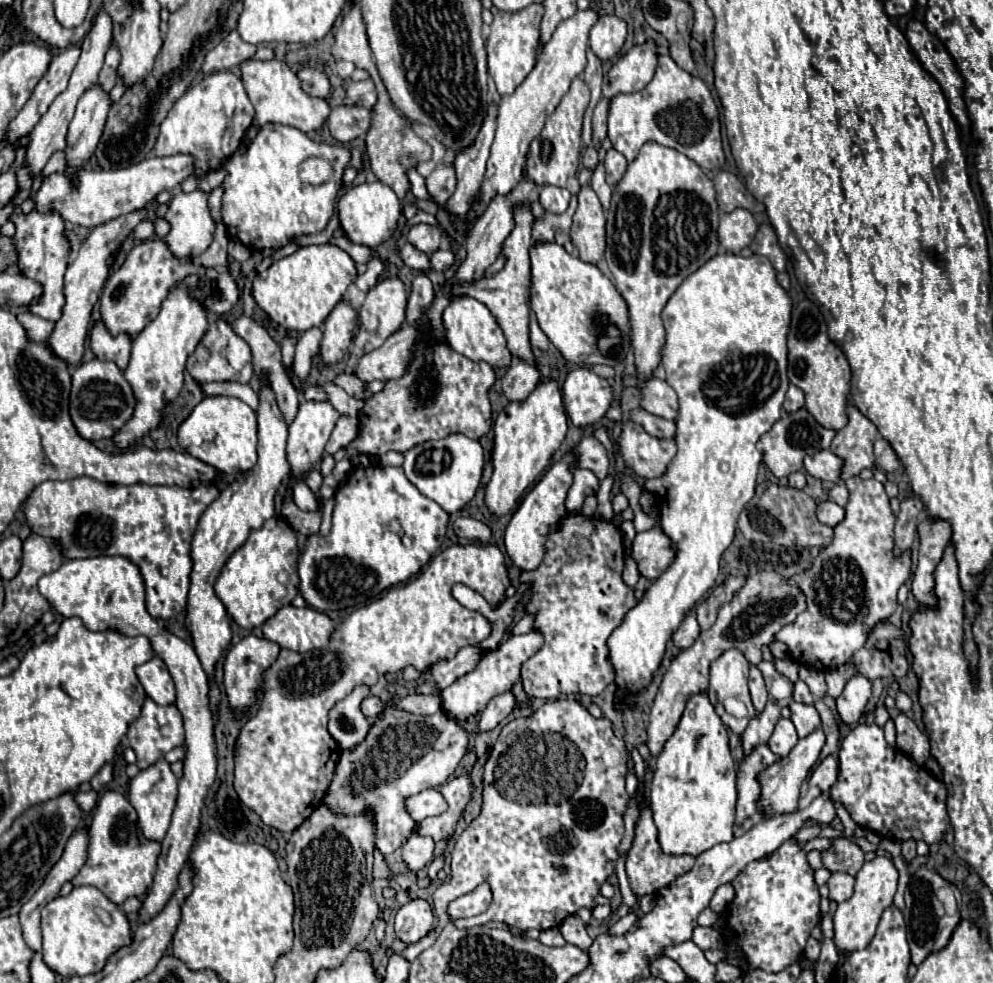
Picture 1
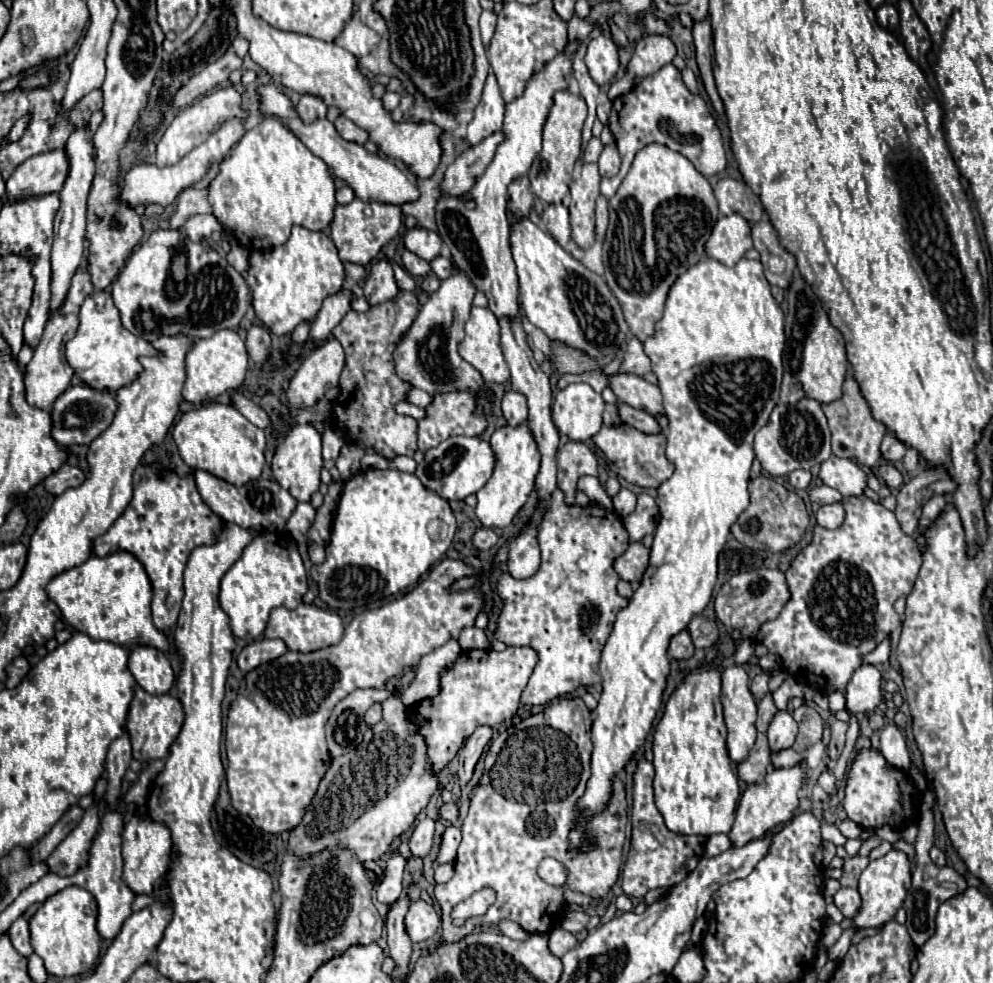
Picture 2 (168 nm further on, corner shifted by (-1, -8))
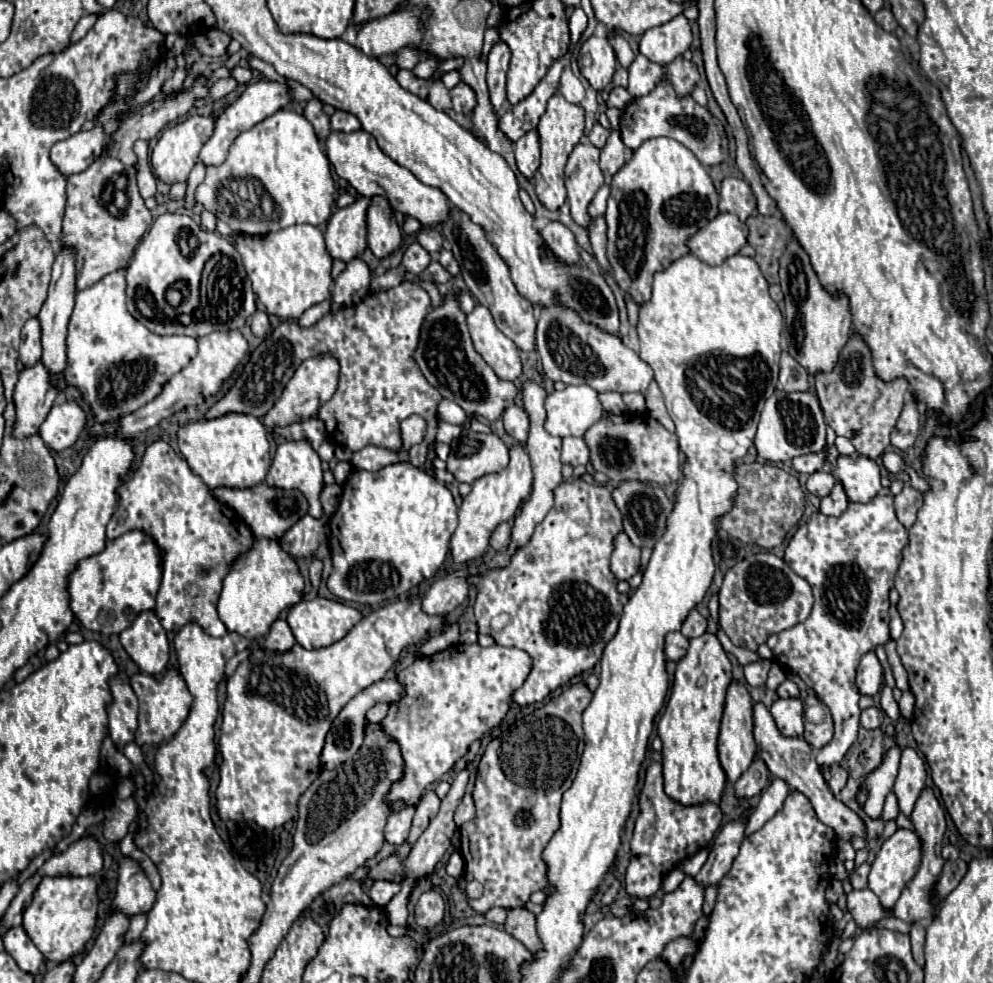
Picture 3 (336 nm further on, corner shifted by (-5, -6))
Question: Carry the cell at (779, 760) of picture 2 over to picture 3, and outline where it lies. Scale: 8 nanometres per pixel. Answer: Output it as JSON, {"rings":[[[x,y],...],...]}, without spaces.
{"rings":[[[754,704],[754,738],[756,738],[756,744],[760,748],[760,754],[768,766],[768,770],[776,778],[782,778],[792,790],[802,792],[814,806],[814,812],[820,822],[830,826],[842,840],[850,840],[852,836],[864,836],[862,820],[848,806],[844,806],[840,800],[836,800],[834,794],[830,792],[826,780],[822,778],[820,766],[818,766],[816,758],[812,756],[812,748],[802,738],[786,738],[784,734],[780,734],[774,724],[772,714],[768,712],[768,708],[764,704]]]}

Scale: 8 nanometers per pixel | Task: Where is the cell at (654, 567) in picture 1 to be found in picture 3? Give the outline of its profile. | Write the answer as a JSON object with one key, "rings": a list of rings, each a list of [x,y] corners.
{"rings":[[[624,532],[614,540],[610,570],[618,580],[630,580],[640,572],[640,548],[634,546]]]}

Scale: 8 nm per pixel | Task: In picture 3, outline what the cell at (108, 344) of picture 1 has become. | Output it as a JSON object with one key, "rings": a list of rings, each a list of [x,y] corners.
{"rings":[[[118,270],[106,276],[106,280],[100,280],[90,288],[78,290],[76,306],[68,324],[68,362],[64,368],[64,380],[82,392],[84,402],[90,406],[96,420],[100,422],[112,420],[120,414],[130,414],[154,400],[162,386],[176,372],[180,372],[198,352],[196,340],[190,336],[154,336],[148,328],[142,328],[142,324],[138,324],[138,320],[134,320],[134,316],[130,316],[130,312],[126,310],[124,288],[124,270]]]}

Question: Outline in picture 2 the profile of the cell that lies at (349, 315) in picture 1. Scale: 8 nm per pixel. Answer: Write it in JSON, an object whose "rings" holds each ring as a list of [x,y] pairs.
{"rings":[[[328,340],[318,350],[312,350],[290,380],[286,398],[290,408],[310,408],[324,400],[324,394],[338,386],[338,376],[344,368],[344,350],[338,340]]]}

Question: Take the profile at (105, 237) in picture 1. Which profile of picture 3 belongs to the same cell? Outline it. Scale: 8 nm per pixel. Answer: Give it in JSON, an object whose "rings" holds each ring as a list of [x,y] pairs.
{"rings":[[[42,362],[24,368],[14,390],[16,402],[14,436],[26,438],[30,434],[36,434],[42,422],[46,420],[58,394],[60,390],[54,384],[54,374]]]}

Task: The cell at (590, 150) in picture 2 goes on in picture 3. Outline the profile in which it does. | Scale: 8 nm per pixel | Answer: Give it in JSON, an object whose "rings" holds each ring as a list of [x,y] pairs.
{"rings":[[[594,124],[594,128],[592,128],[592,132],[588,134],[588,138],[590,138],[590,144],[592,146],[596,146],[596,148],[604,148],[604,144],[606,144],[606,138],[610,136],[610,130],[606,130],[606,128],[602,128],[600,124]]]}

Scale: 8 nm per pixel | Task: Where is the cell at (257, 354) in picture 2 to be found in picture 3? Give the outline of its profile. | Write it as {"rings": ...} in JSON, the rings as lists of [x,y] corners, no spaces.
{"rings":[[[256,312],[252,316],[252,332],[254,336],[266,336],[270,332],[270,322],[268,322],[266,312]]]}

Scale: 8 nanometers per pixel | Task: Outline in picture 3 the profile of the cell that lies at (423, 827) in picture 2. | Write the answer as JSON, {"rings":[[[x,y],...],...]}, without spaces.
{"rings":[[[428,792],[418,804],[416,804],[416,814],[412,820],[412,830],[410,830],[410,844],[416,844],[416,840],[420,838],[420,834],[428,828],[428,824],[432,822],[432,818],[438,814],[440,808],[440,798],[434,792]]]}

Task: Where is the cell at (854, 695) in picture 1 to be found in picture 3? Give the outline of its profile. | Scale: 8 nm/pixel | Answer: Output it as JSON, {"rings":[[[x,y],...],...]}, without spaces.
{"rings":[[[868,652],[862,656],[860,666],[858,666],[858,676],[856,676],[856,688],[864,696],[876,696],[882,686],[882,668],[874,652]]]}

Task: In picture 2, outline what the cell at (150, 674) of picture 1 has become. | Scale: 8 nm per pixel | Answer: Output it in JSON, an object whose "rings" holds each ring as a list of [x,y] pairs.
{"rings":[[[130,646],[128,670],[150,694],[166,694],[174,684],[170,660],[154,646]]]}

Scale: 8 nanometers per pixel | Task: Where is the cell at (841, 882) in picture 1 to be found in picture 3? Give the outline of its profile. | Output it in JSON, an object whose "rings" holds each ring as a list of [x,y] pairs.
{"rings":[[[868,888],[848,892],[846,904],[854,922],[862,928],[872,928],[880,918],[892,916],[892,912],[882,912],[878,896],[874,896],[874,892],[870,892]]]}

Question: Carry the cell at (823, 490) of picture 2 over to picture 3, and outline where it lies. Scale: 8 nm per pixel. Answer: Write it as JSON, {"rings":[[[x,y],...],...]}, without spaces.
{"rings":[[[814,472],[808,476],[808,482],[806,482],[806,488],[810,494],[818,496],[818,498],[824,498],[828,496],[832,490],[834,490],[834,476],[828,474],[828,472]]]}

